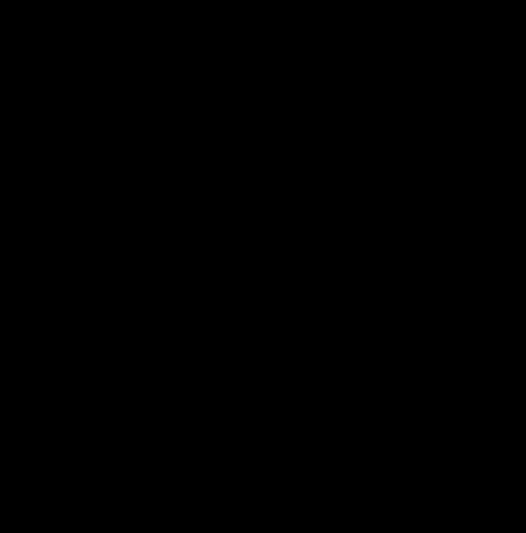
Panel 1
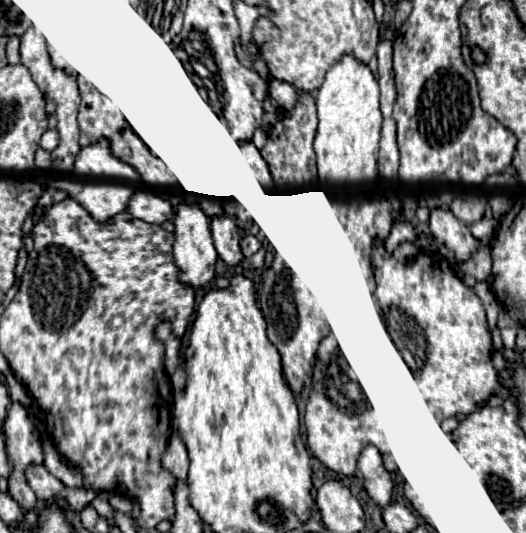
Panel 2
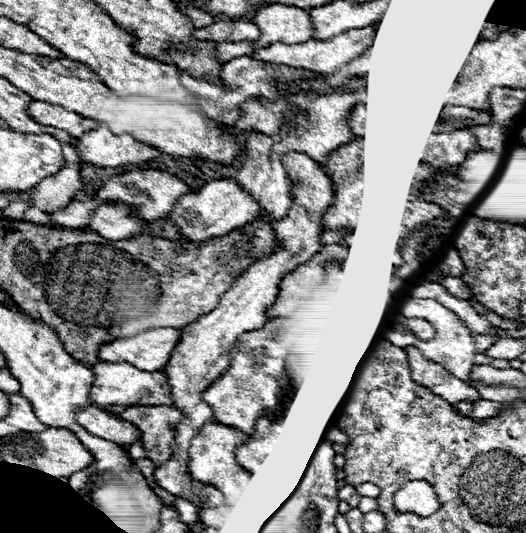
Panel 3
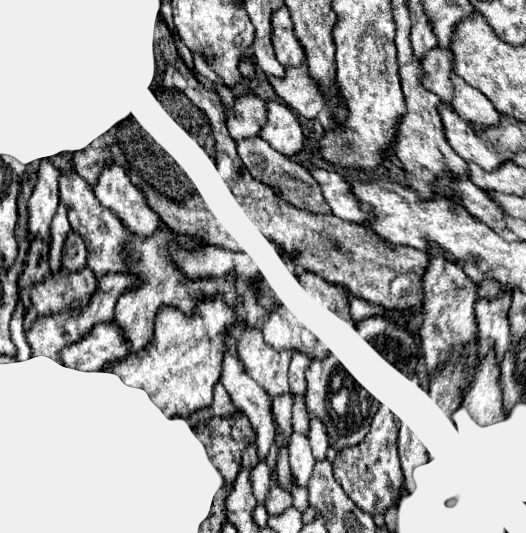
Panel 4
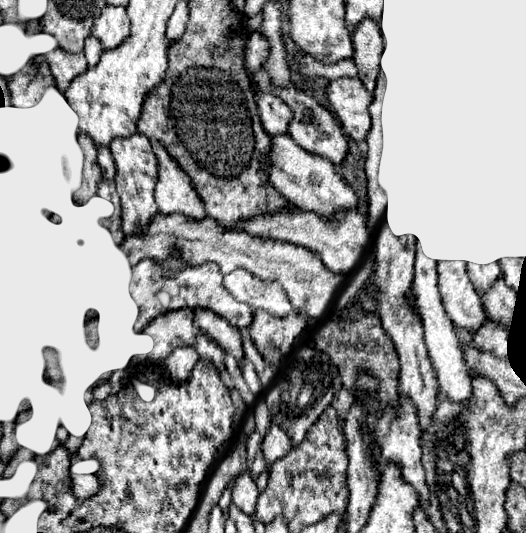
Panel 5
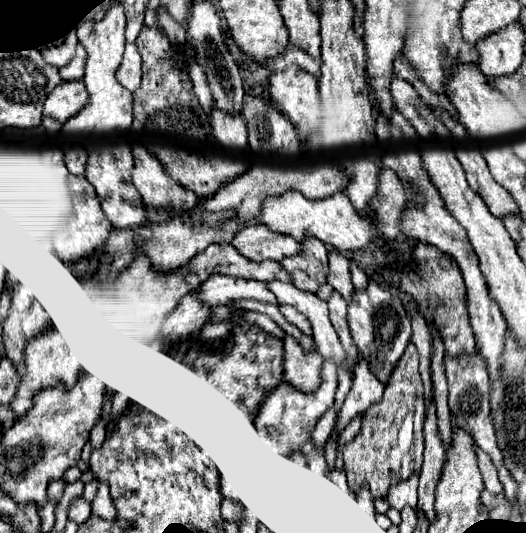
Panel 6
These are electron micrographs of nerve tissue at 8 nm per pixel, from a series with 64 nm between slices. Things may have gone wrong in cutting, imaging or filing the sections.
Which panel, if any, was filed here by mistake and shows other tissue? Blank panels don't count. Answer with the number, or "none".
2

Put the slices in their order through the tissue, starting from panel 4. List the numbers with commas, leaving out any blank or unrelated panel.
4, 3, 5, 6

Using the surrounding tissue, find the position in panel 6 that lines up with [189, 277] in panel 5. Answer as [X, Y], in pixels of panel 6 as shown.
[201, 257]

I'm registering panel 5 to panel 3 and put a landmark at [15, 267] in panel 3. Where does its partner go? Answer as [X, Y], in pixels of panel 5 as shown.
[201, 41]

